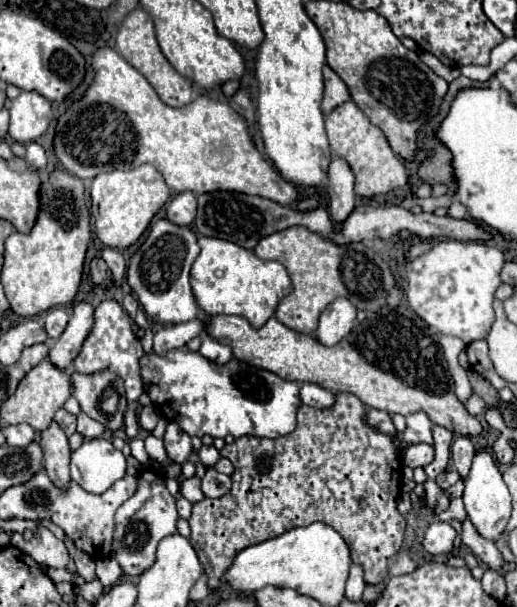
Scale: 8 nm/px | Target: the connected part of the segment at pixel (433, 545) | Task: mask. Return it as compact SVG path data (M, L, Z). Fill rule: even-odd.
M435 521L429 525L429 529L425 531L425 539L423 539L423 547L427 553L431 555L449 555L453 551L453 543L455 543L455 529L449 523L443 521Z

